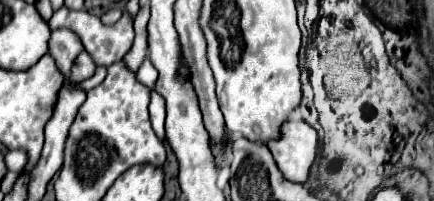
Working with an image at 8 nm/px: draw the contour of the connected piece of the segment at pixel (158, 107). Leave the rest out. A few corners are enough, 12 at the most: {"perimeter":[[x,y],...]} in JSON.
{"perimeter":[[152,90],[149,115],[160,140],[164,132],[164,98]]}

